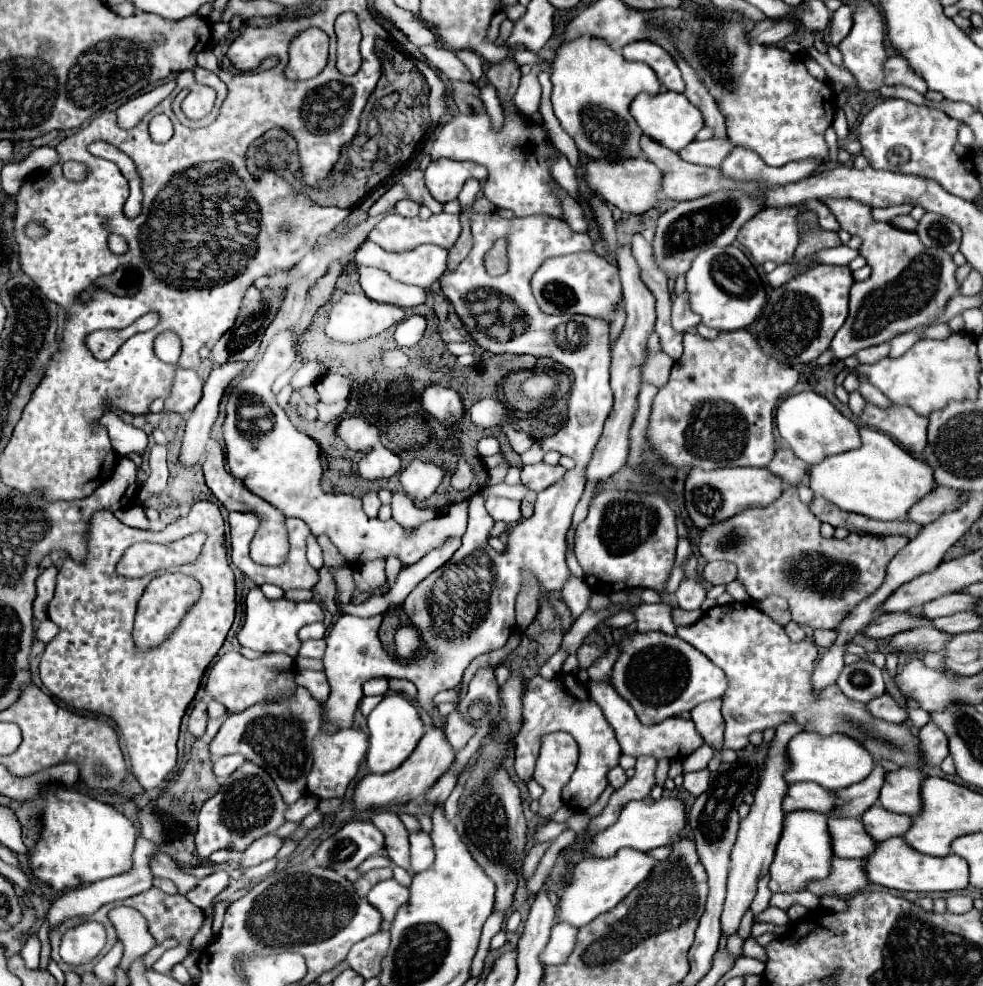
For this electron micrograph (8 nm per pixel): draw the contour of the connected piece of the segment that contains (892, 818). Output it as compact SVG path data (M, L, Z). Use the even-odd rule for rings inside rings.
M873 805L871 809L867 809L861 815L861 821L863 821L869 837L875 839L875 841L885 841L889 837L897 837L911 827L911 817L909 815L891 813L887 809L879 807L879 805Z

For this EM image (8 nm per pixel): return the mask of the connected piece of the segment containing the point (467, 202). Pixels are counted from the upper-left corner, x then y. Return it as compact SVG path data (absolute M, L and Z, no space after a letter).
M469 179L465 185L463 185L463 189L461 189L461 193L459 193L459 201L461 201L461 207L463 209L469 209L471 207L471 203L475 201L475 197L477 197L477 193L479 193L479 183L471 183L473 179Z

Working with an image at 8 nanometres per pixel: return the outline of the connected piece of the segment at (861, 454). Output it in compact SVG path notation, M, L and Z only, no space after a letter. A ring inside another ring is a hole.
M861 427L861 447L831 455L817 465L809 465L807 485L815 497L823 497L839 509L861 513L871 519L893 521L905 519L907 511L933 487L933 469L907 451L903 451L891 437L881 431Z

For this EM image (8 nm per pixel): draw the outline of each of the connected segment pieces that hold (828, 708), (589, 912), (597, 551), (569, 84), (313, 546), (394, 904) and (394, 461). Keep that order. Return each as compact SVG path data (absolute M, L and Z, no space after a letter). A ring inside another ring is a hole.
M731 603L713 607L703 613L703 617L689 627L677 627L677 635L691 643L695 649L699 649L703 655L707 655L717 667L721 667L729 679L729 687L723 695L723 717L725 717L725 743L723 749L743 749L749 743L749 733L763 731L767 727L779 727L781 723L799 723L805 729L803 731L817 731L821 735L833 735L833 733L847 733L847 737L853 737L873 753L873 759L877 761L891 761L897 767L911 767L917 771L927 771L925 759L921 755L919 737L905 725L889 725L889 721L873 721L869 713L865 713L865 703L853 701L841 693L837 685L825 687L825 691L817 693L811 685L811 675L817 665L817 647L811 639L803 639L799 643L793 643L785 629L777 625L773 619L769 619L759 609L745 603Z
M621 849L609 859L597 859L597 857L583 859L573 867L571 881L565 887L563 895L559 897L557 921L569 923L573 927L583 927L591 923L601 913L613 909L637 883L641 883L649 875L653 865L655 865L653 857L635 849Z
M603 491L591 499L587 517L577 525L575 557L593 593L609 595L635 587L661 593L673 567L677 539L675 513L663 495Z
M575 37L563 41L551 61L553 111L561 127L575 139L579 151L591 159L625 159L641 155L641 129L629 115L629 103L639 93L659 93L653 69L639 61L627 61L601 37Z
M313 535L307 539L307 559L313 565L313 569L321 569L323 567L321 547L319 547L319 543L317 543L317 539Z
M395 879L379 881L379 883L371 889L371 893L367 895L367 901L381 911L381 915L383 915L383 925L381 925L381 929L387 931L391 919L393 919L395 913L397 913L397 909L399 909L405 901L409 901L409 887L397 883Z
M382 445L375 446L358 463L358 472L363 478L368 479L368 471L375 473L381 471L385 474L395 474L401 469L401 459Z

